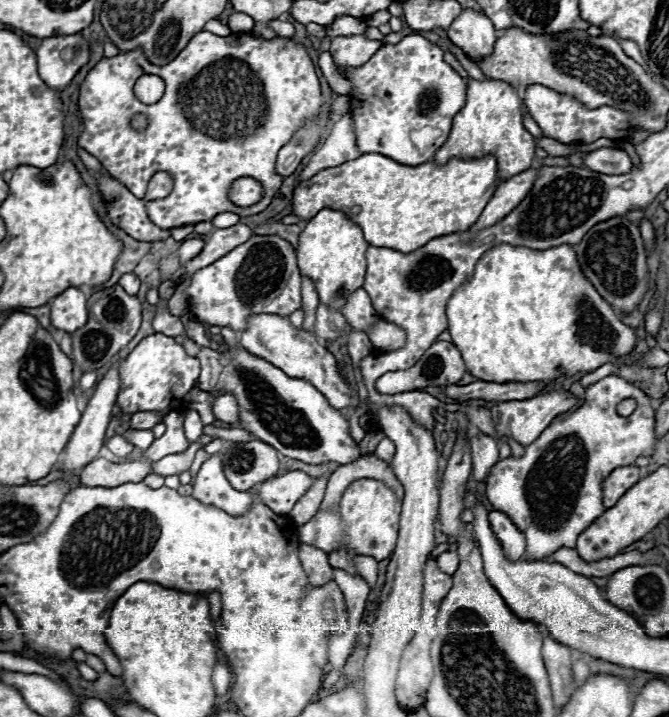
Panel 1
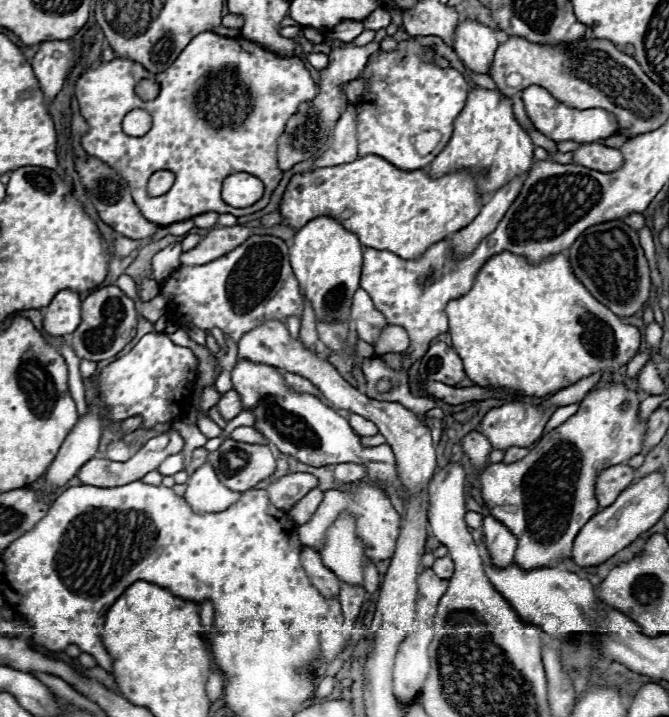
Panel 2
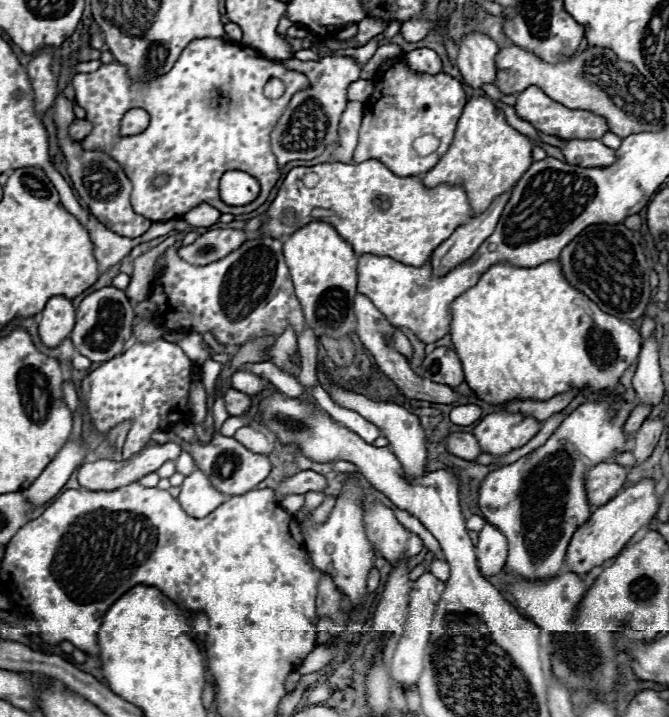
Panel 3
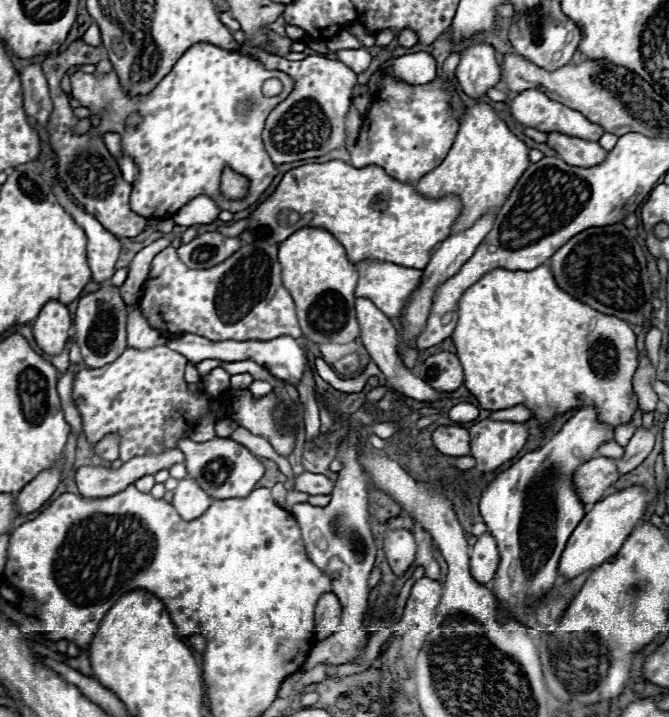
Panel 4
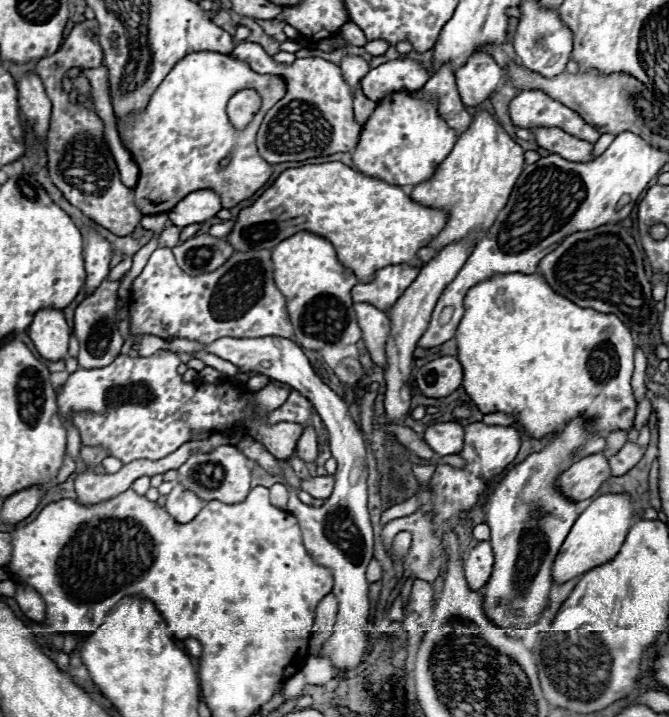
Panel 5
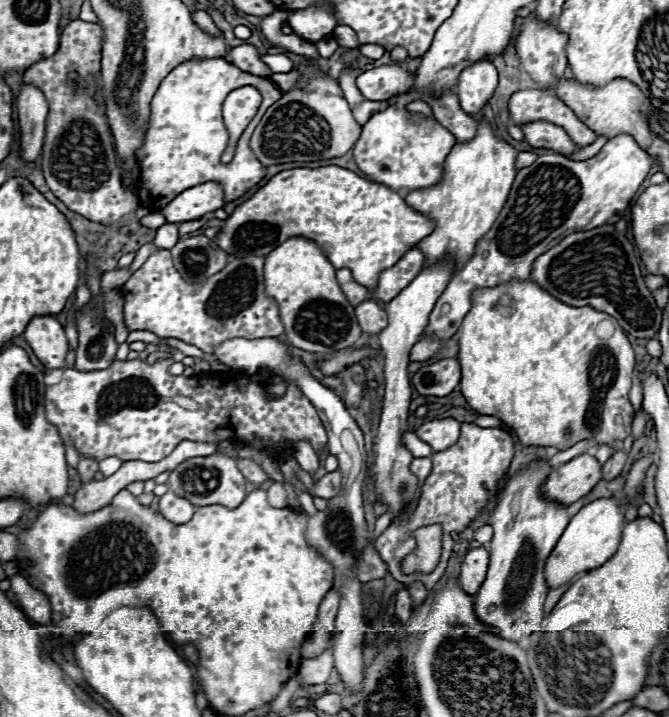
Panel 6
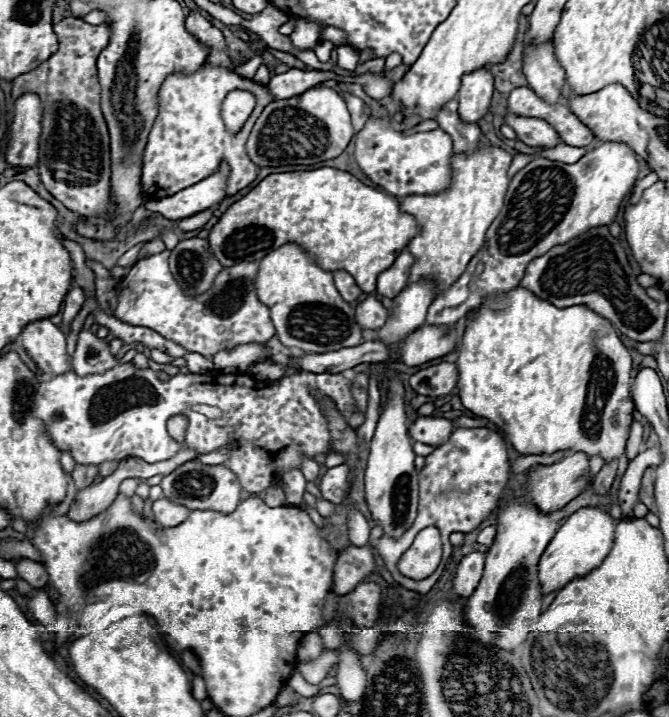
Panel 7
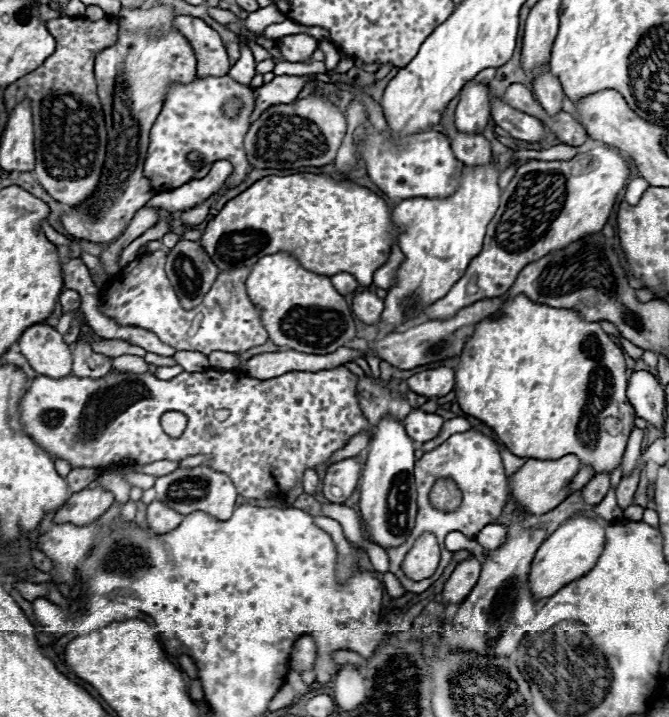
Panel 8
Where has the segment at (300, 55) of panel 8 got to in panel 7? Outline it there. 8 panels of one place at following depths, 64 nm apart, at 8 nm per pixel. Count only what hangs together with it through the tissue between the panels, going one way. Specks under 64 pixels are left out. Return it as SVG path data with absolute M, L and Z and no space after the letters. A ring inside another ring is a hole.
M292 18L296 22L296 30L290 34L290 42L296 50L314 50L320 42L320 30L324 28L318 22L308 22L302 18Z

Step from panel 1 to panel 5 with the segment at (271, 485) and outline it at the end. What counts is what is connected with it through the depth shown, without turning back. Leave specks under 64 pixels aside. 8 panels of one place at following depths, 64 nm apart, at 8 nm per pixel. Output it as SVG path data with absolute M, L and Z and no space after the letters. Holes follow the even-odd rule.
M318 476L302 480L302 490L306 490L314 498L328 498L334 488L334 476Z

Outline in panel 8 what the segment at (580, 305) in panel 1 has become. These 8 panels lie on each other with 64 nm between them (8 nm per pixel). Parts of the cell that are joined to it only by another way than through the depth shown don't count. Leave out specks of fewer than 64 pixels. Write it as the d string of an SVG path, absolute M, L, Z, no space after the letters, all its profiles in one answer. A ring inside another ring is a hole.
M516 296L510 302L506 302L500 310L498 318L484 318L482 322L478 322L474 334L468 338L462 356L460 356L460 364L455 368L455 386L456 401L460 404L460 408L482 420L486 426L490 426L494 430L494 434L500 438L500 442L514 454L520 458L536 458L536 460L554 460L554 458L562 458L566 454L574 454L580 460L580 468L592 466L594 474L610 474L614 468L620 466L622 456L624 456L624 448L626 448L626 440L634 428L634 408L630 406L628 398L626 398L626 386L628 386L628 376L626 376L626 364L624 364L624 352L622 348L612 340L612 336L608 336L606 332L600 330L598 322L584 322L576 310L566 310L566 308L550 308L544 304L536 304L532 300L528 300L526 296Z

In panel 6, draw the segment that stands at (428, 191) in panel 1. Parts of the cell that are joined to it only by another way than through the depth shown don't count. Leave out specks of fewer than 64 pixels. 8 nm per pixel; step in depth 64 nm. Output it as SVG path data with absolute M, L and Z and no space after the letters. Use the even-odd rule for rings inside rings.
M320 166L282 170L272 176L246 202L234 208L234 212L224 220L214 240L218 242L218 248L226 250L230 258L244 258L246 254L266 256L270 250L274 250L288 238L302 236L316 242L334 268L348 268L358 284L366 286L368 290L374 290L378 274L396 264L408 250L414 248L416 242L426 238L430 232L432 222L406 206L404 198L396 190L364 180L358 174L340 166Z

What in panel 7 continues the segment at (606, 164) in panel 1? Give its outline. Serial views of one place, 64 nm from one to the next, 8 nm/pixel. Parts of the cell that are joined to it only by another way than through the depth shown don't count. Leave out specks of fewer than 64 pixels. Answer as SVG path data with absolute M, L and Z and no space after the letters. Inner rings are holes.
M506 112L502 120L506 126L510 126L516 132L518 140L526 142L528 146L552 148L556 144L562 144L562 140L552 130L552 126L540 118L526 118L526 116L516 116L512 112Z

